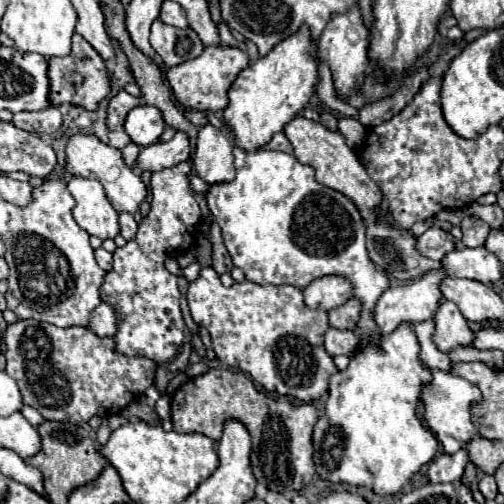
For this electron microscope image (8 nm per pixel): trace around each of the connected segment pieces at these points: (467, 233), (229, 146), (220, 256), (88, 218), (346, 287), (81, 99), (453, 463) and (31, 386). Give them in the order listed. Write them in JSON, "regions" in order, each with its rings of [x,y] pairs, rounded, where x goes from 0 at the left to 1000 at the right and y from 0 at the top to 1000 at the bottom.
{"regions":[[[[931,427],[915,438],[915,458],[919,458],[919,478],[915,482],[923,490],[954,490],[962,482],[974,450],[958,435],[950,435],[942,427]]],[[[415,244],[395,260],[383,339],[415,367],[466,355],[462,284],[438,256]]],[[[419,438],[419,486],[423,486],[423,534],[442,546],[450,538],[462,534],[462,522],[458,522],[458,510],[442,486],[442,470],[438,470],[438,454],[427,438]]],[[[141,351],[133,375],[153,403],[145,415],[145,435],[165,458],[196,470],[200,478],[224,474],[236,462],[232,419],[220,411],[220,403],[212,403],[204,367],[196,359]]],[[[665,546],[633,550],[613,569],[601,573],[605,605],[613,613],[641,613],[641,617],[657,617],[681,605],[688,593],[696,593],[696,581],[700,581],[696,562]]],[[[145,73],[145,101],[133,113],[97,117],[97,204],[117,208],[153,208],[169,220],[192,220],[196,204],[220,185],[216,165],[216,141],[208,133],[208,121],[200,109],[188,109],[188,101],[169,85],[165,73]]],[[[911,891],[899,903],[867,903],[847,931],[851,958],[903,958],[915,950],[923,923],[931,919],[931,903],[923,891]]],[[[69,633],[30,637],[14,649],[10,665],[10,708],[14,740],[34,756],[46,800],[73,812],[97,835],[137,835],[137,839],[173,839],[181,827],[228,823],[244,815],[256,800],[272,796],[308,752],[308,720],[292,708],[252,708],[224,696],[228,677],[220,669],[192,669],[169,649],[109,649],[101,641],[81,641]]]]}

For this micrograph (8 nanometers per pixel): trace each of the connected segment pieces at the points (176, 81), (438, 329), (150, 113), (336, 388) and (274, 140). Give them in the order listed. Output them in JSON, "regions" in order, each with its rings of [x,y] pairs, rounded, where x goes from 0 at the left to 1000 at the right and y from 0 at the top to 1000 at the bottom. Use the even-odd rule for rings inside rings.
{"regions":[[[[415,89],[387,117],[363,121],[331,141],[335,169],[363,212],[379,212],[391,220],[438,220],[454,208],[450,181],[470,157],[470,149],[494,129],[494,109],[478,93],[454,89]]],[[[879,597],[863,625],[863,661],[859,677],[871,696],[887,700],[903,688],[931,685],[938,677],[938,657],[927,649],[923,629],[899,597]]],[[[272,208],[256,220],[248,240],[248,260],[260,272],[264,284],[292,292],[315,280],[319,264],[327,256],[327,240],[319,232],[319,220],[300,208]]],[[[812,641],[792,645],[760,673],[760,700],[752,700],[744,688],[712,688],[696,704],[692,728],[685,736],[669,736],[653,752],[653,792],[645,804],[641,851],[621,855],[621,919],[629,942],[653,958],[685,958],[732,970],[752,986],[784,982],[812,962],[835,923],[851,919],[871,895],[867,871],[827,827],[835,764],[847,756],[855,756],[855,736],[831,716],[831,677]]],[[[546,264],[546,268],[538,272],[538,280],[534,280],[534,284],[526,284],[522,292],[526,292],[526,296],[546,296],[546,300],[581,304],[581,300],[577,300],[577,284],[569,280],[569,272],[565,272],[562,264]]]]}

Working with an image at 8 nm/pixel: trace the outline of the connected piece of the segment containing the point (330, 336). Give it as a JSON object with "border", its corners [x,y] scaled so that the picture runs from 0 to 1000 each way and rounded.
{"border":[[[653,653],[645,661],[645,692],[657,708],[665,704],[696,704],[712,688],[712,673],[700,657],[665,657]]]}

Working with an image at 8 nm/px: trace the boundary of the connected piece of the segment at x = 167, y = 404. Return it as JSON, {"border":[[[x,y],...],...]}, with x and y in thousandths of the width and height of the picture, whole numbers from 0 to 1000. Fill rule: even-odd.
{"border":[[[319,784],[319,792],[308,800],[308,815],[315,831],[335,831],[339,827],[339,792],[335,784]]]}

